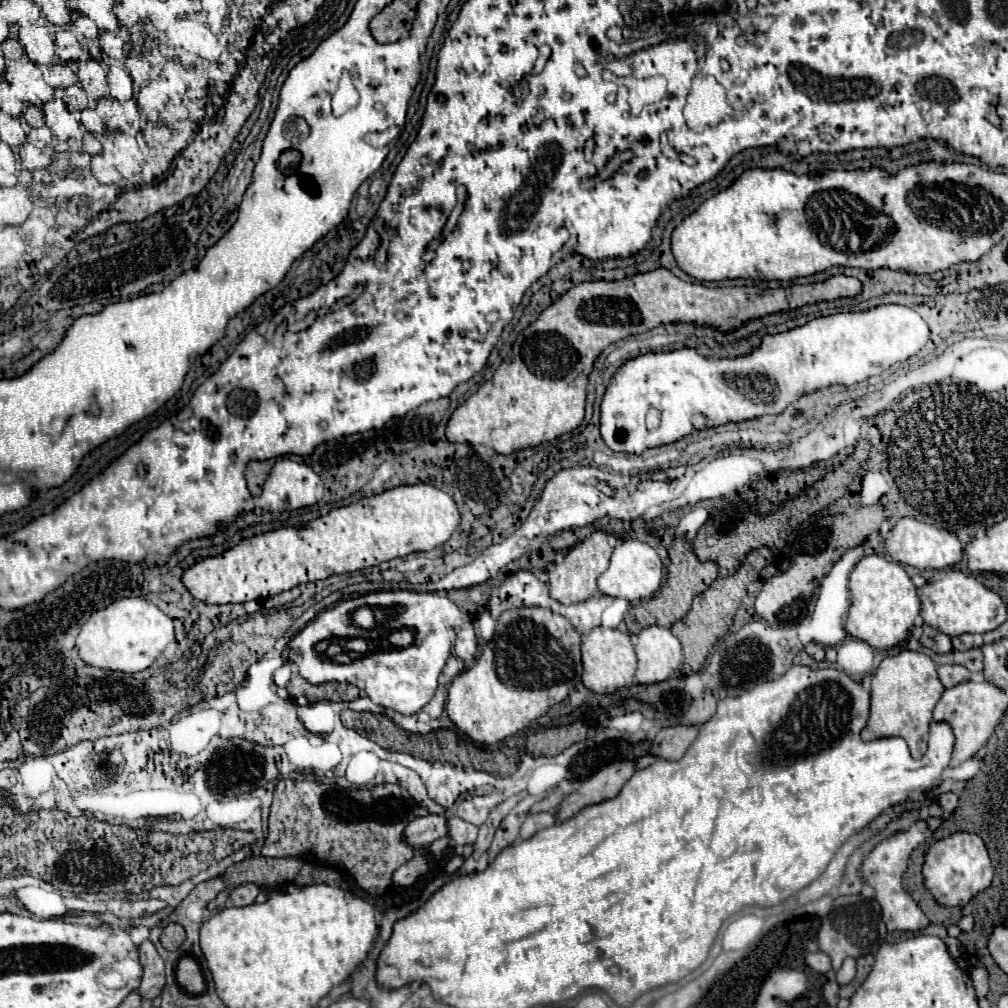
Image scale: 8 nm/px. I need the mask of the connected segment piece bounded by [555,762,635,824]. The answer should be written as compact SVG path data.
M613 762L605 766L603 770L593 774L589 780L585 780L577 792L567 796L559 804L555 812L555 824L569 820L571 816L575 816L577 812L581 812L583 808L591 804L599 804L603 800L615 798L621 792L623 784L633 776L633 772L635 772L633 762Z

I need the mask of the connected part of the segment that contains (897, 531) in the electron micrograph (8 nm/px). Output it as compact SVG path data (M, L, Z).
M901 518L895 524L889 540L885 542L885 550L889 552L889 556L895 562L909 564L909 566L919 568L919 570L927 570L927 568L943 570L947 566L955 566L963 558L963 548L961 548L961 542L955 534L945 532L945 530L937 530L929 524L923 524L923 522L913 520L913 518Z

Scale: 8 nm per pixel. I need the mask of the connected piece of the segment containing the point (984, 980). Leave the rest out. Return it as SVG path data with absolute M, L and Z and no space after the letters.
M977 968L971 972L971 980L973 980L973 988L977 992L979 998L987 996L989 992L989 978L987 978L987 970L985 968Z

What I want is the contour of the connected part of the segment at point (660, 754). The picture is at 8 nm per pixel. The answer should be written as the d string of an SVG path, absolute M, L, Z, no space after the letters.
M677 726L677 728L663 728L651 740L651 750L655 758L663 760L679 760L687 752L689 744L695 740L699 728L697 726Z

